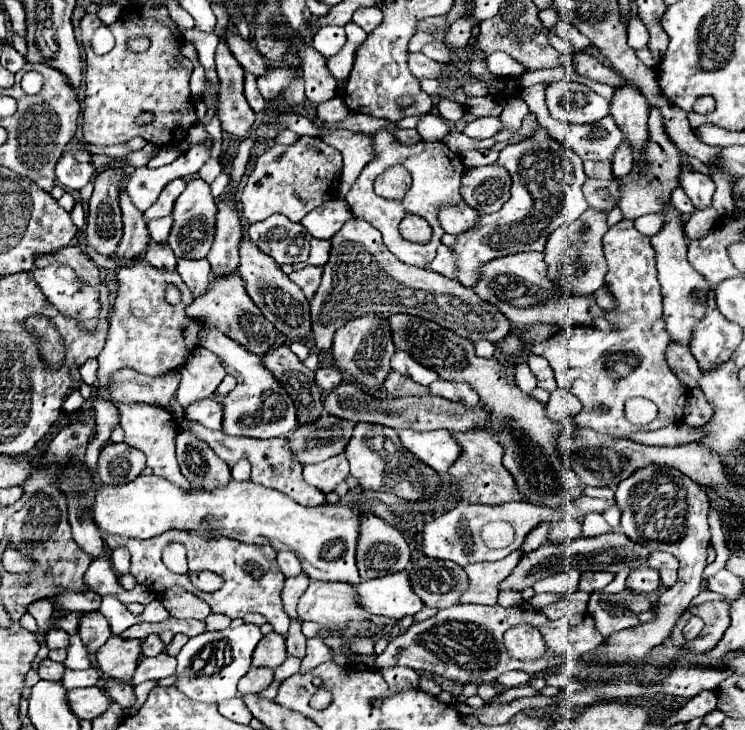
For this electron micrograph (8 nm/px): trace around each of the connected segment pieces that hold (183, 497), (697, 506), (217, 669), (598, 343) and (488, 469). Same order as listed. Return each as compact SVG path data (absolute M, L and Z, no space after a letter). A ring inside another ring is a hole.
M102 399L94 401L94 417L96 417L96 435L92 437L92 441L88 443L88 451L84 457L85 467L92 473L92 479L96 479L98 491L96 491L96 507L92 511L94 523L98 525L100 531L110 533L110 535L124 535L124 537L140 537L140 539L152 539L158 537L170 529L180 529L180 531L194 531L202 537L216 537L218 533L228 537L228 539L236 539L240 543L248 543L248 545L270 545L276 551L292 551L296 553L296 557L302 563L304 573L314 579L314 581L342 581L342 583L352 583L358 585L360 583L360 575L358 575L358 567L356 567L356 539L358 539L358 523L360 523L360 515L350 507L350 505L318 505L318 507L304 507L300 503L296 503L294 499L290 499L288 495L270 489L270 487L262 487L256 485L252 481L232 481L228 485L216 487L216 489L204 489L204 487L192 487L188 491L184 491L182 487L156 477L156 475L140 475L138 479L134 479L128 485L118 485L118 487L104 487L98 483L98 445L106 445L106 437L110 437L112 429L120 423L120 415L116 411L116 407L112 403L104 403Z
M646 467L644 471L636 471L630 479L622 481L616 489L616 503L622 511L622 531L634 541L640 543L652 551L668 551L672 553L678 561L680 561L680 569L678 569L678 583L672 589L666 589L662 593L662 597L658 599L658 611L656 611L656 619L648 621L648 623L640 623L636 627L628 627L624 631L612 633L606 639L606 645L602 645L594 655L592 661L600 661L604 665L620 665L620 663L638 663L644 659L644 655L656 647L662 645L670 635L672 629L676 627L678 619L688 611L692 599L700 593L702 589L702 571L706 567L706 549L710 545L710 527L708 527L708 509L710 509L710 499L704 491L704 487L700 487L696 481L684 479L684 475L676 469L668 469L668 467Z
M256 625L228 627L222 631L212 631L212 633L206 631L206 633L192 637L190 641L184 635L176 635L172 639L172 643L166 647L166 653L176 657L178 651L184 647L180 651L180 655L176 657L178 659L178 671L176 671L178 679L174 674L169 678L160 679L158 685L171 686L176 680L176 687L180 687L180 691L184 691L190 699L204 701L204 703L220 703L224 699L236 697L236 693L238 693L236 685L242 679L242 675L250 669L252 653L260 639L262 639L262 633L260 633L260 627L256 627Z
M622 219L604 235L602 247L608 263L606 287L618 303L618 309L606 313L606 319L620 325L618 331L604 333L596 327L574 327L566 335L556 333L550 339L532 343L532 347L526 347L518 335L508 335L496 347L500 347L500 351L508 357L522 357L526 351L526 355L532 353L548 359L550 367L554 369L558 387L574 393L584 405L584 409L574 417L574 423L580 427L608 433L612 437L624 437L638 429L654 431L672 423L682 423L686 387L676 379L664 359L670 337L662 317L662 293L656 279L656 263L650 237L636 231L634 221ZM628 397L646 397L654 401L658 405L658 417L646 427L632 425L624 417L624 401Z
M468 431L468 433L452 433L454 439L462 445L460 459L448 469L452 491L460 501L468 503L482 503L482 505L500 505L510 501L526 501L524 495L518 491L518 485L512 473L502 465L504 447L494 441L492 433L488 431Z

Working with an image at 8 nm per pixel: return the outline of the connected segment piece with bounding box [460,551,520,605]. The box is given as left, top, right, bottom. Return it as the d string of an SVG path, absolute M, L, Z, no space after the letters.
M514 551L502 561L494 563L472 563L464 567L468 575L470 589L468 594L460 597L460 603L476 603L476 605L495 605L498 598L500 583L512 573L512 569L518 565L520 551Z

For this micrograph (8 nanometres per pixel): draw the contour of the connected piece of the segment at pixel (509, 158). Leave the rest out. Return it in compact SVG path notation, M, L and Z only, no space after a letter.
M538 129L532 139L502 149L498 165L506 167L512 175L510 201L498 213L480 215L480 221L472 229L458 233L456 243L450 245L456 255L456 279L464 287L474 287L480 267L492 259L526 251L544 251L546 239L556 227L574 221L584 209L588 209L588 203L580 191L586 181L582 159L570 151L564 151L564 147L548 139L542 129Z

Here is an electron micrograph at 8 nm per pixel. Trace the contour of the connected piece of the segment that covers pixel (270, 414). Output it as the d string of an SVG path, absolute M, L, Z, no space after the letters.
M206 321L200 323L200 347L214 351L222 363L226 373L236 377L236 387L222 399L224 415L222 415L222 431L226 435L244 435L256 439L280 437L288 435L296 427L296 409L284 387L276 381L276 377L262 365L258 355L244 351L238 343L232 343L220 329L212 327Z

